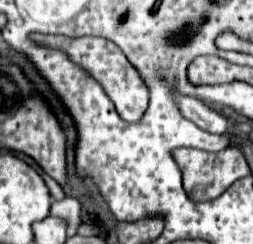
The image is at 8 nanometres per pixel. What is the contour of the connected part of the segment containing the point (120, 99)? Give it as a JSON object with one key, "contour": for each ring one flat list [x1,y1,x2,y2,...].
{"contour":[[35,33,31,37,31,41,47,47,47,49,55,49,55,51,63,51,75,65,79,65,81,69,85,69,95,81,101,83,103,91,109,95,109,99,115,103,117,113,125,119,125,121,139,121,147,109,149,103,149,91,145,87,145,83,141,81,139,73,135,71,135,67,131,67,131,63,127,61,127,57,121,53,121,49,117,49,117,45,113,45,107,39,95,39,95,37,63,37,63,35,39,35]]}

